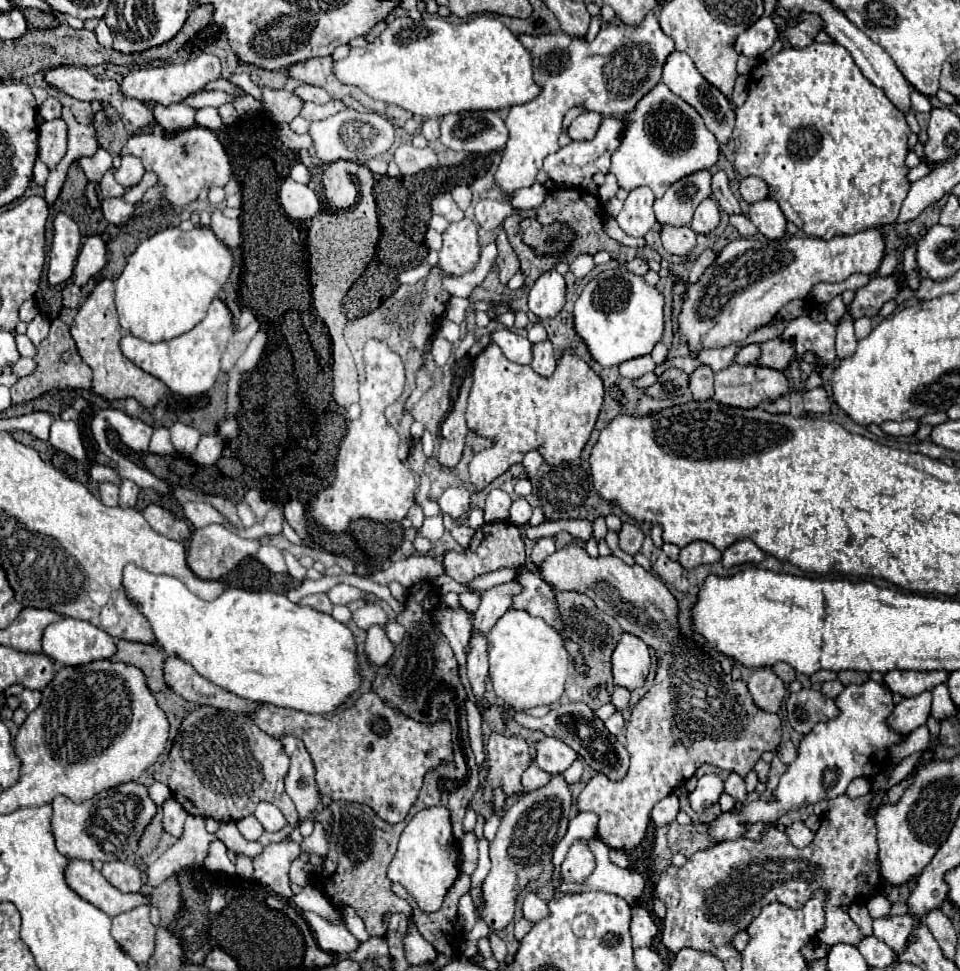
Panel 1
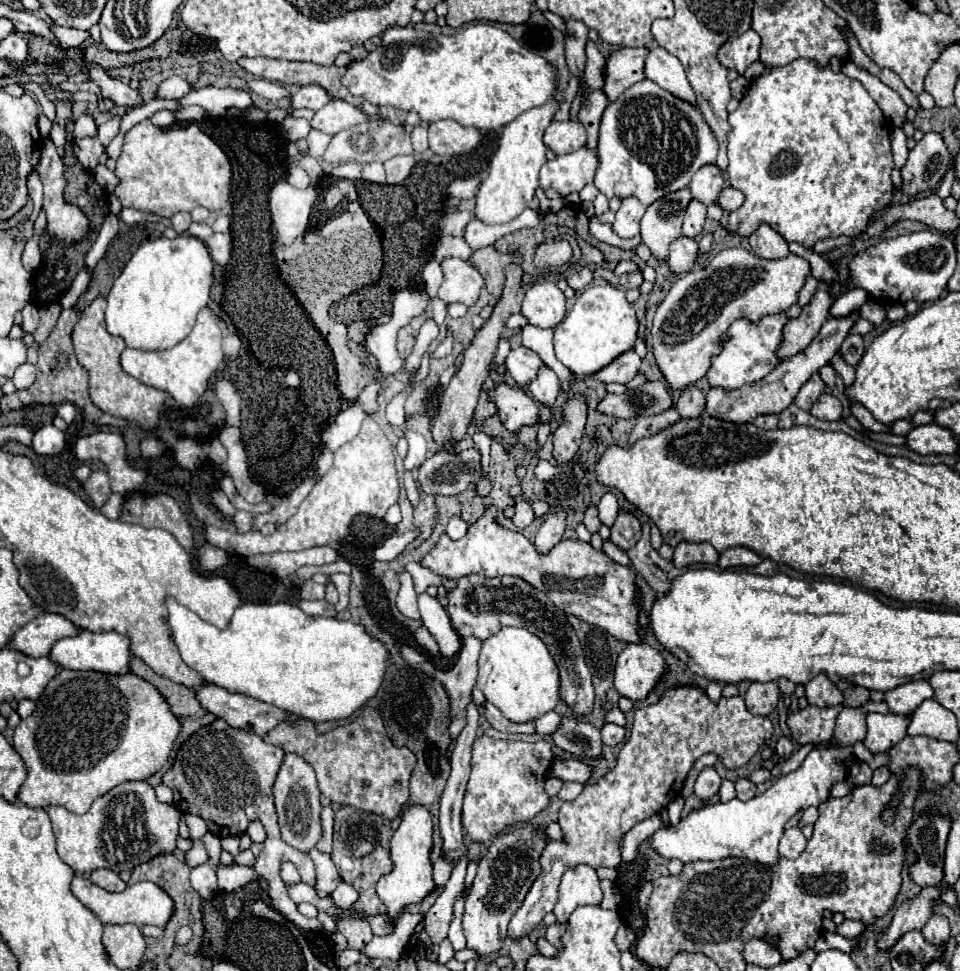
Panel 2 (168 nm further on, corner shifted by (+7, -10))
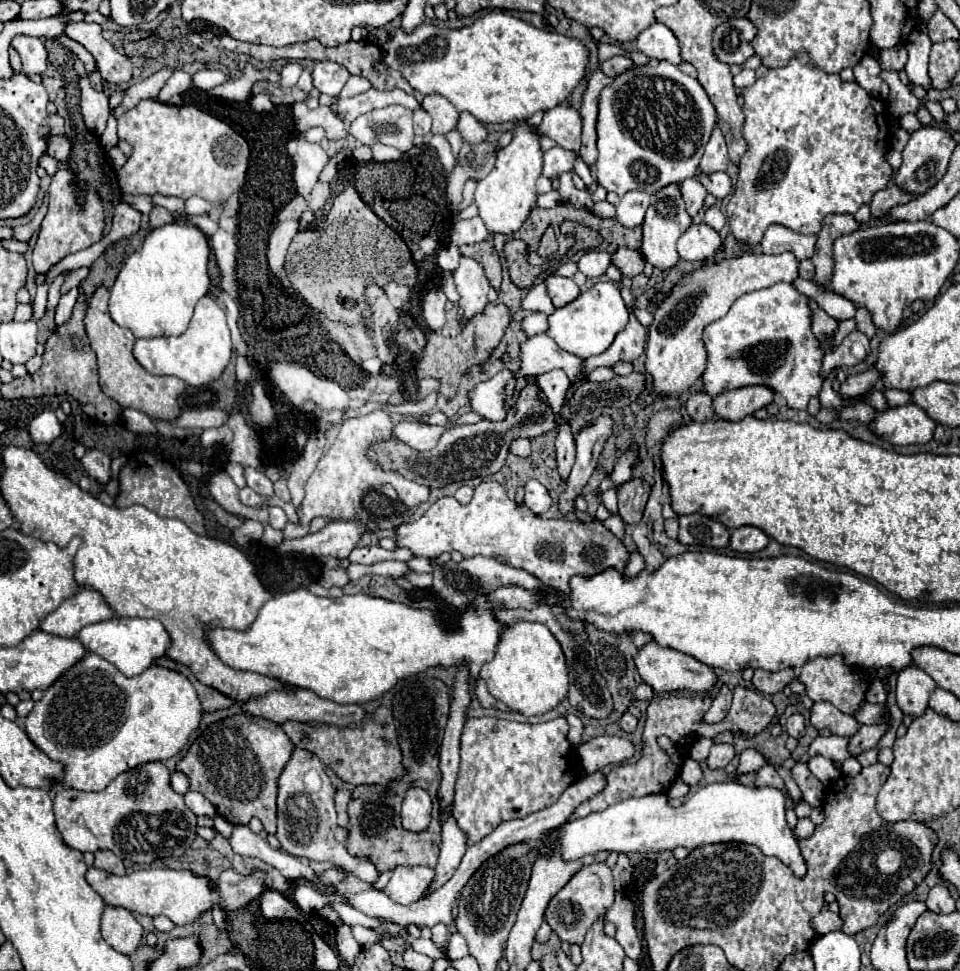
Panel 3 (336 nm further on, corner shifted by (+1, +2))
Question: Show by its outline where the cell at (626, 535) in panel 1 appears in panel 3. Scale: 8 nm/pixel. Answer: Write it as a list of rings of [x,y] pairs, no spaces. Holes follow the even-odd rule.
[[[632,478],[618,488],[618,514],[626,524],[634,526],[640,522],[648,496],[650,484],[640,478]]]

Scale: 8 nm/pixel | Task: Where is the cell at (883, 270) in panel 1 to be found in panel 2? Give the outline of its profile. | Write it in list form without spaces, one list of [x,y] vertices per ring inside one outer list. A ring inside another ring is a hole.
[[[852,288],[846,294],[842,294],[830,308],[832,316],[848,316],[850,312],[858,310],[866,300],[868,300],[868,292],[864,288]]]

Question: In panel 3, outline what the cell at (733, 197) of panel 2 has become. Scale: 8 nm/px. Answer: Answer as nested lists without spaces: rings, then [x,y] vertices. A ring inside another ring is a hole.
[[[698,172],[696,180],[708,190],[708,194],[716,196],[718,200],[722,200],[724,196],[728,196],[730,190],[732,190],[732,184],[730,184],[730,178],[728,178],[726,172],[712,172],[712,174]]]

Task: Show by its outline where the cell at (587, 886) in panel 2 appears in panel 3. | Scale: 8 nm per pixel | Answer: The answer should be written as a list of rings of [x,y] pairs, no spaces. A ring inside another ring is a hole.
[[[590,864],[576,872],[576,876],[572,876],[572,880],[548,902],[544,920],[550,924],[552,932],[556,932],[562,942],[580,946],[586,936],[586,930],[608,912],[612,902],[614,902],[612,870],[606,864]]]

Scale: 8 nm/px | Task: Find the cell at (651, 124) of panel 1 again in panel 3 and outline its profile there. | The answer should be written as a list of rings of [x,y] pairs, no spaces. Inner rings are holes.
[[[658,62],[654,66],[640,66],[614,78],[614,82],[602,88],[598,98],[598,120],[596,120],[596,148],[598,148],[598,184],[606,190],[624,196],[630,190],[642,190],[648,194],[658,192],[668,184],[692,178],[698,172],[700,156],[708,144],[708,136],[716,126],[716,110],[708,100],[708,94],[700,82],[680,72],[670,62]]]

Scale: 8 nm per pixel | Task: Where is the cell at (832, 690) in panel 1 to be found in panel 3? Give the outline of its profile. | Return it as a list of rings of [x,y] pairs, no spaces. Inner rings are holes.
[[[840,654],[828,656],[828,658],[814,658],[814,660],[810,660],[808,664],[802,666],[798,680],[806,686],[806,694],[812,700],[816,700],[816,702],[820,702],[820,700],[832,702],[844,714],[858,712],[858,708],[866,700],[866,688],[868,688],[868,684],[866,684],[864,670],[860,670],[856,666],[844,664],[844,658]]]

